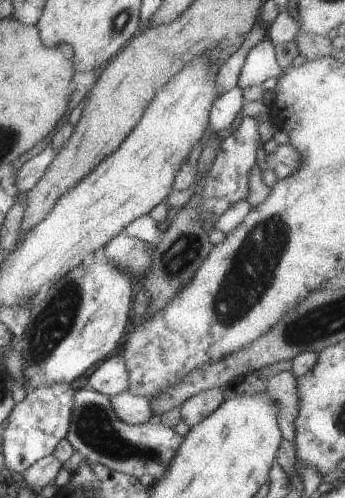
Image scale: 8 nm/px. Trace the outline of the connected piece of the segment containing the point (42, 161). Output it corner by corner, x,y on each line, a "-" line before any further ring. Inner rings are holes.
50,142
40,154
36,154
33,158
30,158
18,172
18,178
11,187
11,193
22,192
24,195
30,191
44,174
48,170
48,166
52,164
52,160
56,158
58,154
58,148

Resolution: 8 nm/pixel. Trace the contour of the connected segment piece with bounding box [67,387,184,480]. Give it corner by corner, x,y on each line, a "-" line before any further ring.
89,387
76,392
67,435
74,451
82,454
90,466
100,464
112,472
120,472
138,479
149,474
155,480
160,480
170,468
170,462
176,456
176,450
184,442
184,438
176,433
174,428
165,428
155,417
146,424
135,426
121,422
114,414
110,400
111,398
92,391

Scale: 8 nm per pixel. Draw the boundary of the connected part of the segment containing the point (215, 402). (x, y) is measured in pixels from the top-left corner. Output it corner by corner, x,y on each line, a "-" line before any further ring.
222,388
208,389
196,396
192,396
188,401
179,406
182,420
190,428
203,422
214,410
217,410
223,404
224,390

